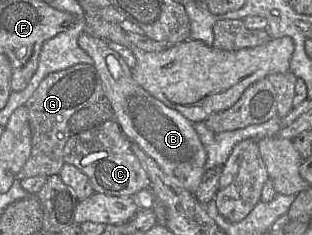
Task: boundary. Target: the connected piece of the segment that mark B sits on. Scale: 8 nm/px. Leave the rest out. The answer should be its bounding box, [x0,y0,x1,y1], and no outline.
[78,32,206,194]

